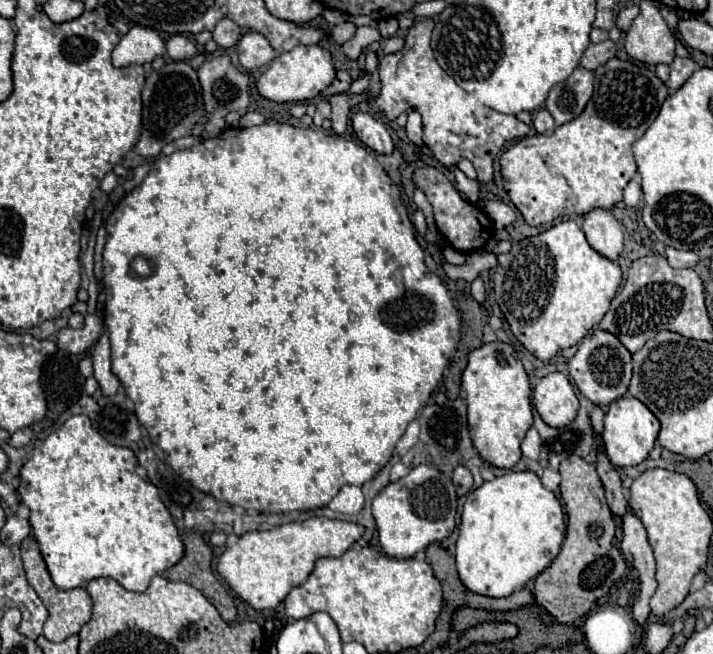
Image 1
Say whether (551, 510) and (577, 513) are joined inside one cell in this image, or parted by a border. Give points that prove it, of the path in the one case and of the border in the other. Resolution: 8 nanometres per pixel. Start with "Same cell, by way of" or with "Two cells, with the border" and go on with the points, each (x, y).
Two cells, with the border (531, 583), (544, 569), (550, 567), (552, 561), (560, 552), (567, 529), (563, 504)

